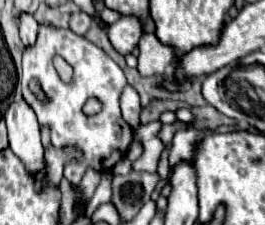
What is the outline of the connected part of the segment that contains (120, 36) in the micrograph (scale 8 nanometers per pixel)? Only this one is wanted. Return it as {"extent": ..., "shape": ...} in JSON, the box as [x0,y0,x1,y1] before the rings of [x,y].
{"extent":[107,17,143,55],"shape":[[[121,17],[107,29],[107,37],[111,45],[121,55],[129,55],[137,47],[141,35],[143,35],[141,23],[137,23],[137,19],[133,17]]]}

